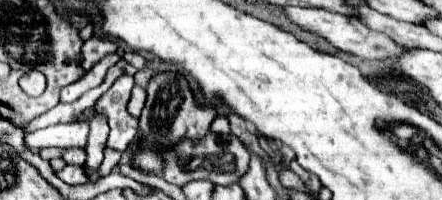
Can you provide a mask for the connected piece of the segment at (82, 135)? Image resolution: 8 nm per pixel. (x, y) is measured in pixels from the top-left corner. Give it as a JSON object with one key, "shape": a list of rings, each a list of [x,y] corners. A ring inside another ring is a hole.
{"shape":[[[68,123],[68,125],[52,125],[46,129],[38,129],[24,137],[24,149],[38,153],[46,147],[68,147],[68,145],[86,145],[88,139],[88,123]]]}

